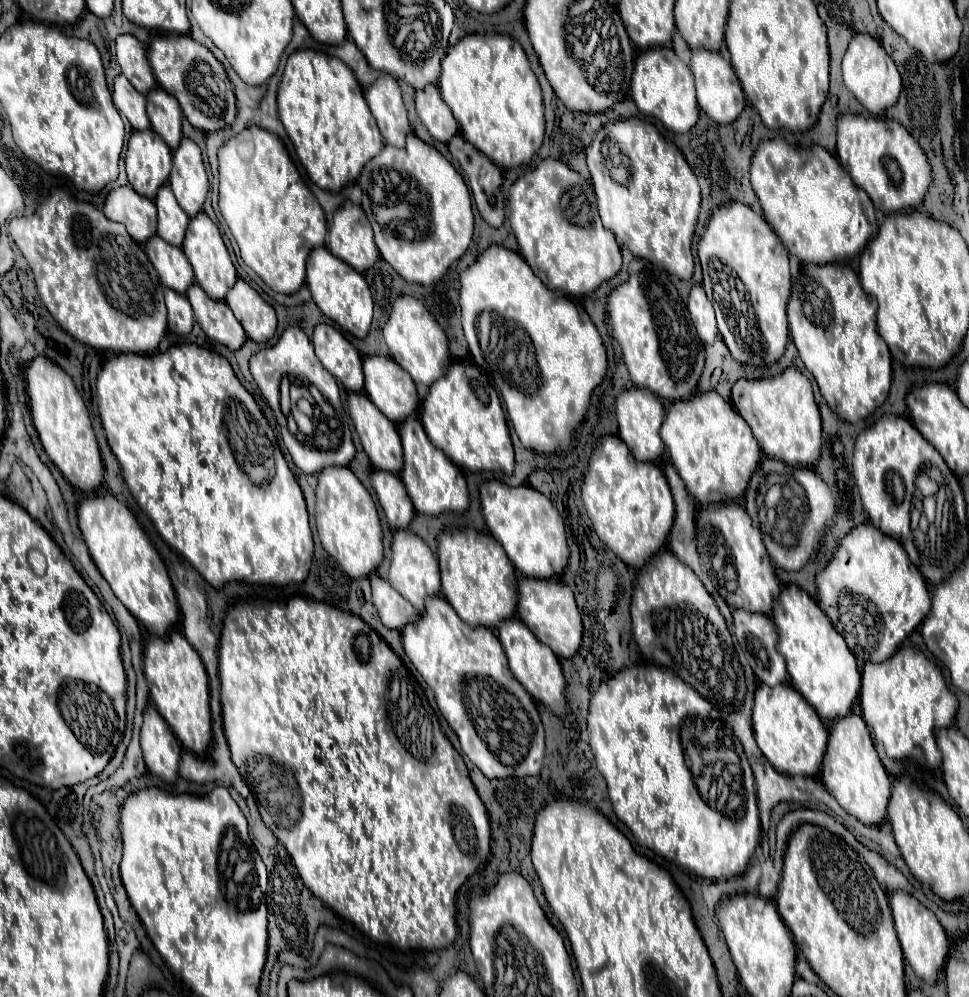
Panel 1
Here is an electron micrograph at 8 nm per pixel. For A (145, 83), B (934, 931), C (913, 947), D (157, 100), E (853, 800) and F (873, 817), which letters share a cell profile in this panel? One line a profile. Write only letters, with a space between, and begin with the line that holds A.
A
B C
D
E F

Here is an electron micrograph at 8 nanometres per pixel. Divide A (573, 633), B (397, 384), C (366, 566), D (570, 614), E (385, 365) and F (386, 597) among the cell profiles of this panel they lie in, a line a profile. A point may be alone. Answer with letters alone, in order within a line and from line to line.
A D
B E
C
F

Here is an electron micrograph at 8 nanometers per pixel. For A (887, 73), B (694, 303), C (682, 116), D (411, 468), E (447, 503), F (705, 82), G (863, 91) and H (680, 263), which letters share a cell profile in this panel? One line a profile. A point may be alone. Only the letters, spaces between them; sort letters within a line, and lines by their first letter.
A G
B
C
D E
F
H

